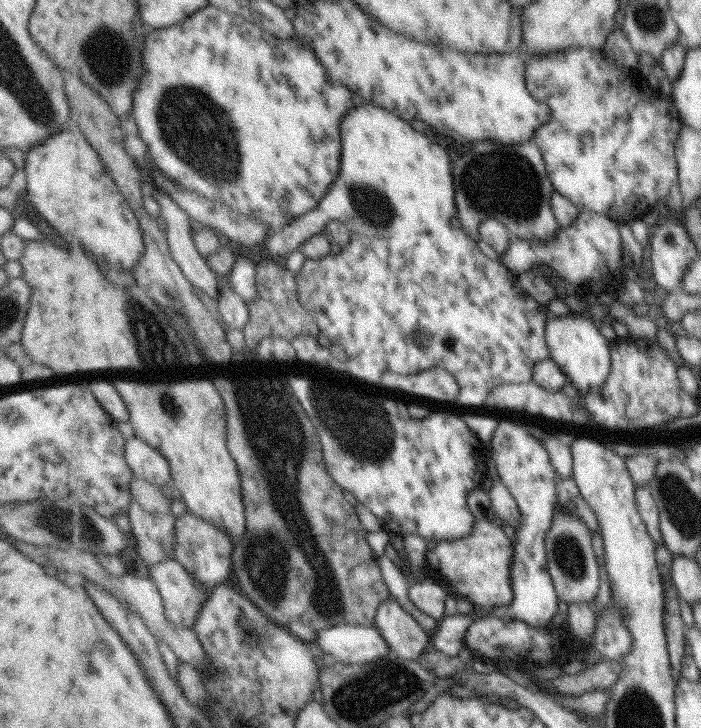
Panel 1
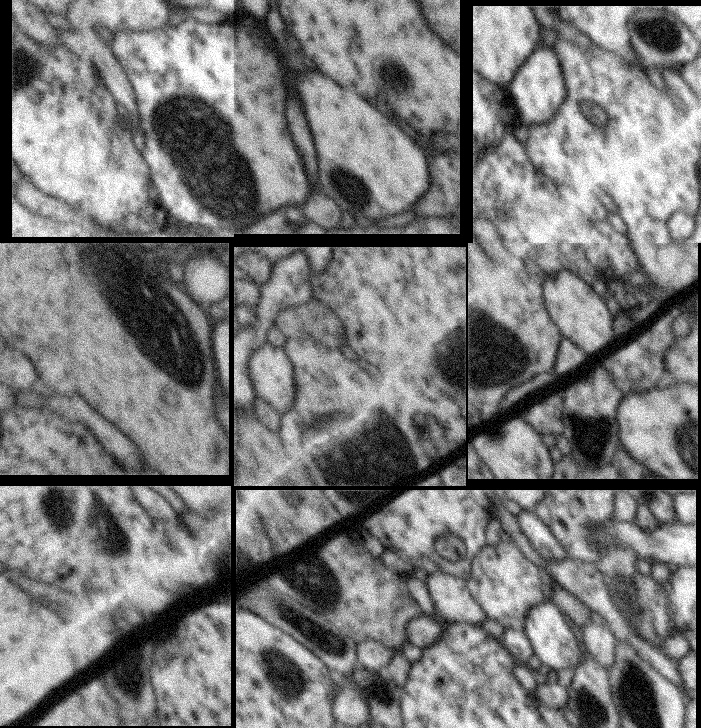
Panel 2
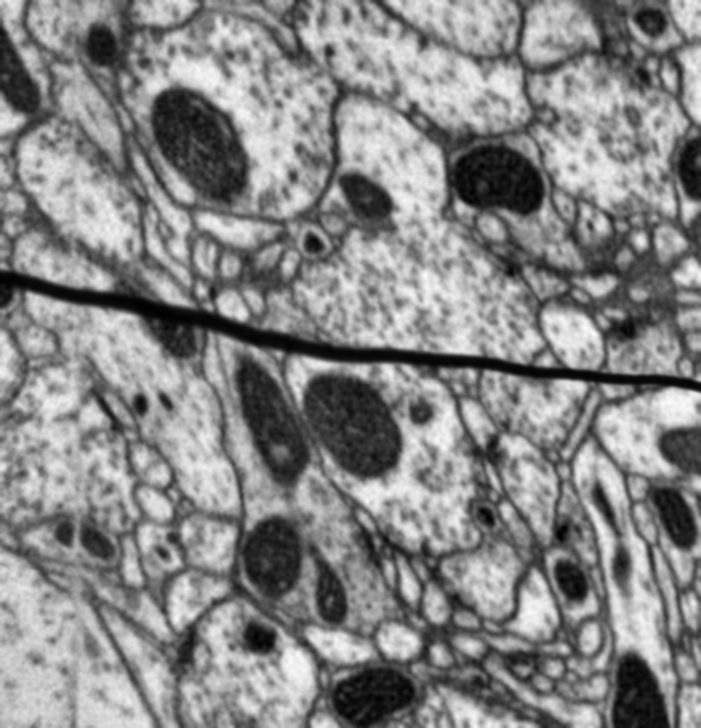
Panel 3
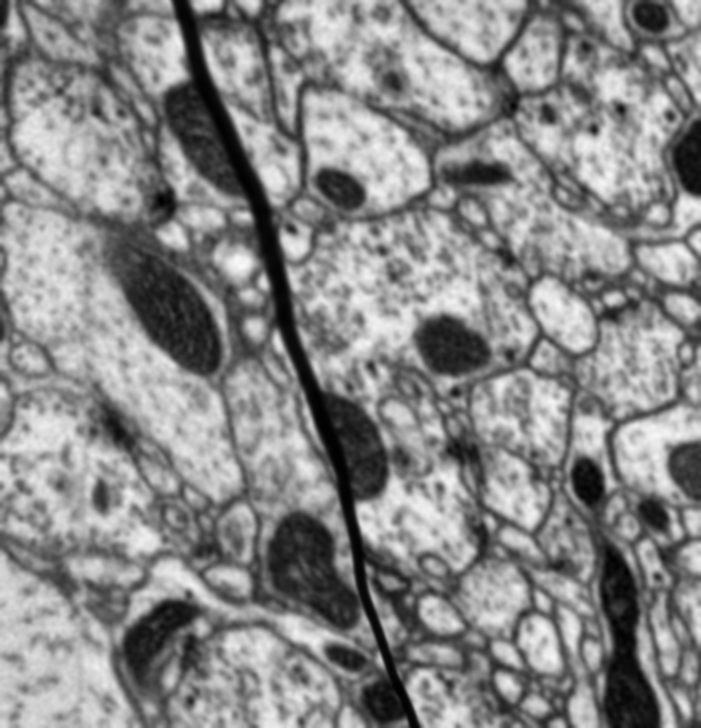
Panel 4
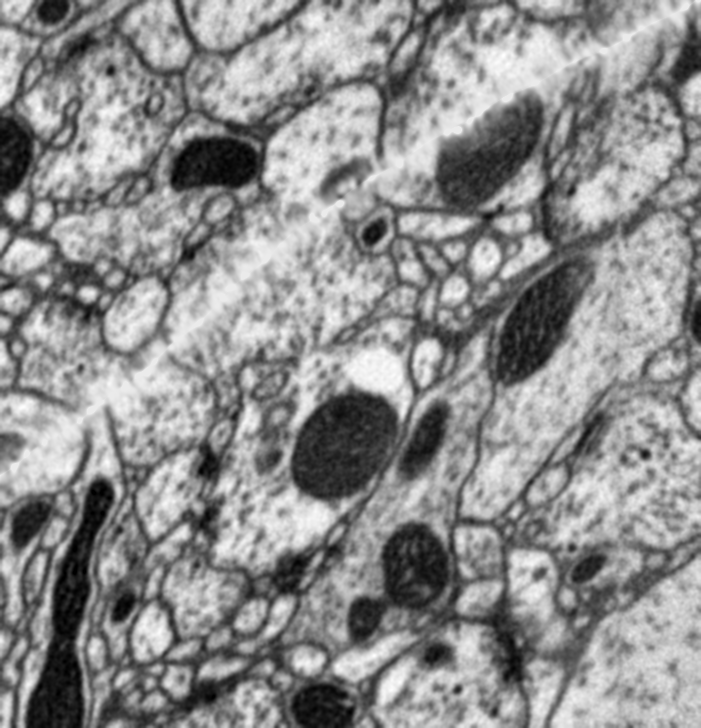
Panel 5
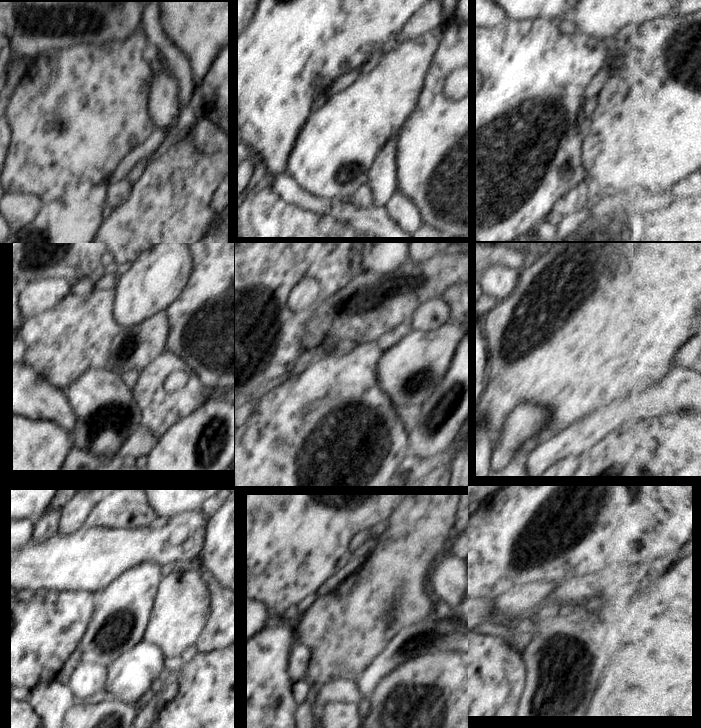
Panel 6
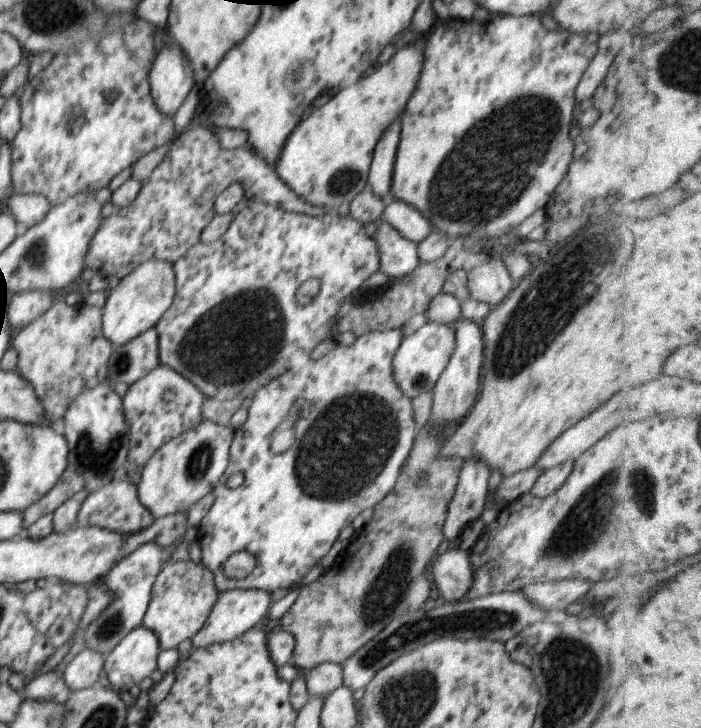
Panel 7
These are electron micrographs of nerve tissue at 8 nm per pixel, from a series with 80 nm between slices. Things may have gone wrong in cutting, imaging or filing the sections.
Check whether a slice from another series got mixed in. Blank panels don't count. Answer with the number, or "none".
none

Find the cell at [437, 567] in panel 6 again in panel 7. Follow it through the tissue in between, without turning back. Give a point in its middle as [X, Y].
[450, 573]

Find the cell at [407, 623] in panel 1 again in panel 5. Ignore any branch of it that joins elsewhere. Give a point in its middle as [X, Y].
[306, 660]

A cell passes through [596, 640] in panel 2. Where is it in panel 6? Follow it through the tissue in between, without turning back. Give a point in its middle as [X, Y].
[87, 679]

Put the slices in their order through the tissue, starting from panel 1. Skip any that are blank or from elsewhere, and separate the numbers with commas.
1, 3, 5, 4, 2, 7, 6

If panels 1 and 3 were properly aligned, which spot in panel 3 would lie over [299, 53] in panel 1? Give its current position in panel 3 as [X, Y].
[298, 50]

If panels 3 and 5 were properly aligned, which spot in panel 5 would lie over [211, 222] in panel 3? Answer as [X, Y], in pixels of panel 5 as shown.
[480, 210]

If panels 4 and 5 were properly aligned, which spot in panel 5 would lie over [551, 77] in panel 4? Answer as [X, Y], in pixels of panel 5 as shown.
[149, 71]

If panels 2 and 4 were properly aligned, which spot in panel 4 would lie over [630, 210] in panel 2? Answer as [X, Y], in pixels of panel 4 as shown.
[607, 198]

